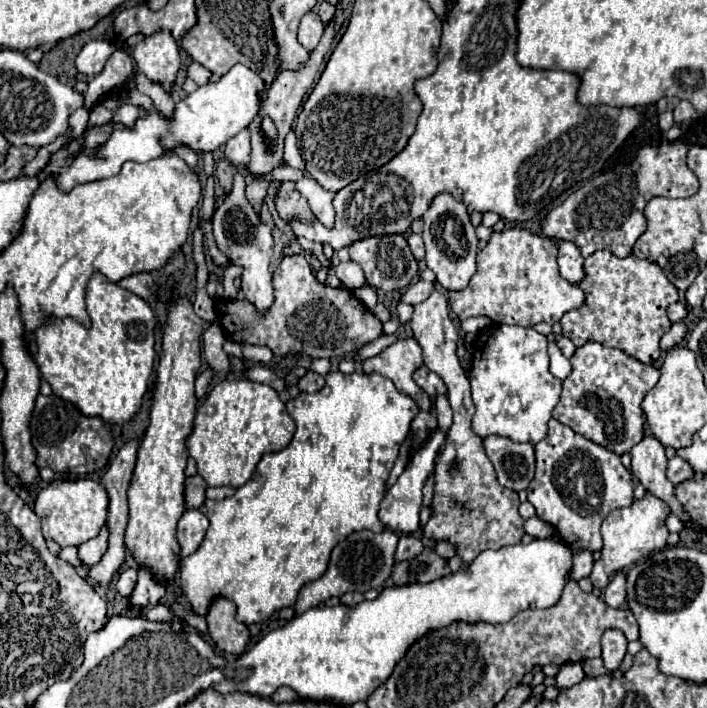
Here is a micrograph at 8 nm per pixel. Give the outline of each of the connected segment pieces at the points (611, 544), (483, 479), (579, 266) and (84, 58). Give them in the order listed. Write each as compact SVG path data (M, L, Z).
M647 492L641 500L635 500L631 506L609 512L609 516L601 524L601 536L603 536L601 558L595 560L593 572L589 576L593 586L603 590L615 572L619 572L627 566L633 566L639 558L643 558L651 552L663 550L667 546L667 536L669 536L669 530L665 528L665 518L669 516L669 512L671 510L669 510L667 502L653 496L651 492Z
M439 290L415 306L411 328L415 340L423 348L425 366L439 374L447 384L449 404L453 410L453 426L449 428L445 448L435 462L435 496L431 502L431 518L423 528L423 536L455 544L457 554L463 558L463 568L467 568L485 548L503 548L507 544L521 542L521 536L525 534L525 520L517 512L517 492L501 488L493 472L493 464L489 464L489 458L485 456L481 438L471 430L475 404L471 400L469 380L455 354L459 334L455 324L449 320L449 302Z
M565 240L559 244L559 256L557 256L557 264L559 264L559 272L565 280L569 280L571 284L579 284L581 276L583 276L583 256L579 252L579 248Z
M93 40L83 46L83 50L79 52L79 56L75 60L75 66L85 76L97 76L103 70L103 66L113 50L115 50L113 44L109 44L105 40Z

